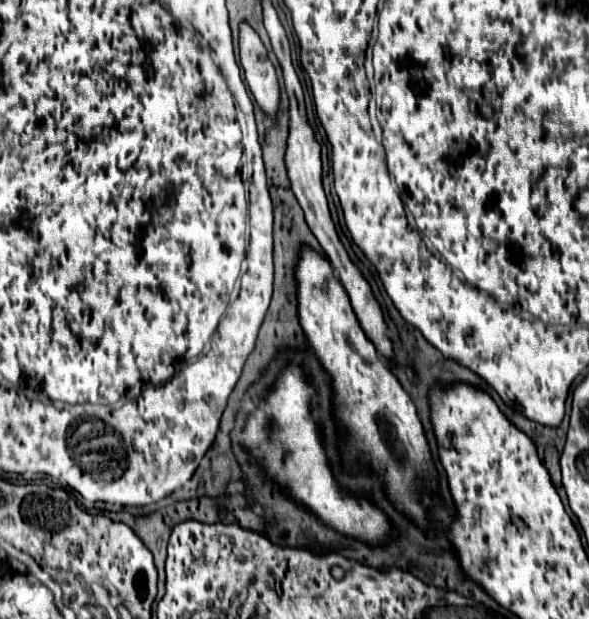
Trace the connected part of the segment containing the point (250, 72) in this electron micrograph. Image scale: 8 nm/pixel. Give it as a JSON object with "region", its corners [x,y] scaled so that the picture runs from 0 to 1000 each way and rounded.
{"region":[[[407,39],[404,74],[407,74],[407,103],[414,110],[421,142],[428,145],[435,165],[448,174],[448,181],[458,191],[465,191],[472,174],[469,113],[455,97],[441,58],[431,52],[424,39]]]}

